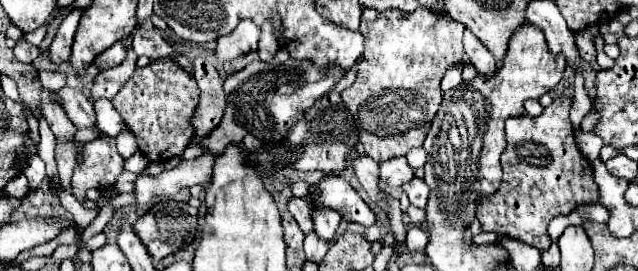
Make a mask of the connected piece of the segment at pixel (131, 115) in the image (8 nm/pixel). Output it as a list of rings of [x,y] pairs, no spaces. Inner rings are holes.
[[[156,61],[142,69],[136,69],[134,75],[128,79],[128,83],[112,99],[112,105],[122,115],[126,127],[134,133],[142,155],[146,155],[151,162],[160,162],[158,161],[160,157],[162,159],[166,157],[160,162],[165,163],[176,155],[180,155],[186,147],[186,129],[192,129],[190,115],[198,105],[198,95],[200,91],[192,75],[186,75],[182,67],[178,67],[172,61]],[[151,134],[160,135],[158,139],[151,139]],[[152,141],[160,143],[158,151],[154,149]]]

